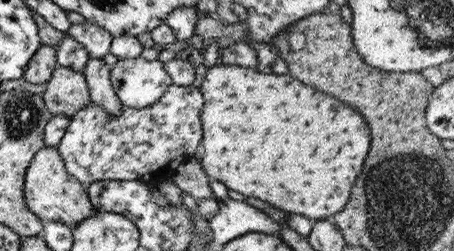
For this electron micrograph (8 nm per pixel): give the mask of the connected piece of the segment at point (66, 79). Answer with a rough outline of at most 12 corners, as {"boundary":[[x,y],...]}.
{"boundary":[[54,69],[41,96],[51,116],[89,102],[84,75]]}

